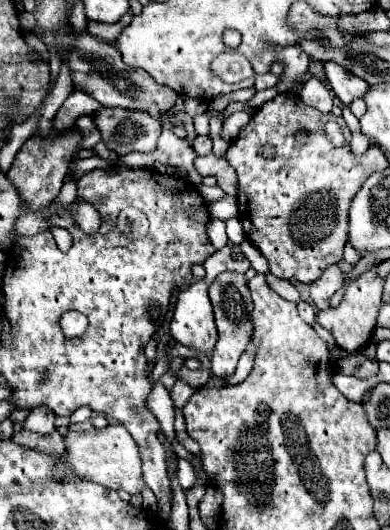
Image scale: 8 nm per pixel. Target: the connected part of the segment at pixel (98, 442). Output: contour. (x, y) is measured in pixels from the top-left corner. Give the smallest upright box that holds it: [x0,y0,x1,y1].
[53,425,143,493]

